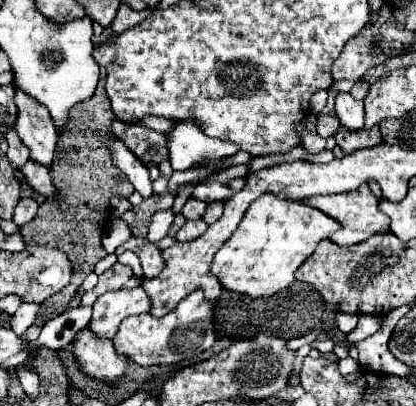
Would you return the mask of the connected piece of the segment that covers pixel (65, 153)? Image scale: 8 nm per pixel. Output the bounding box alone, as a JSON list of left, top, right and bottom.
[21,70,133,326]

